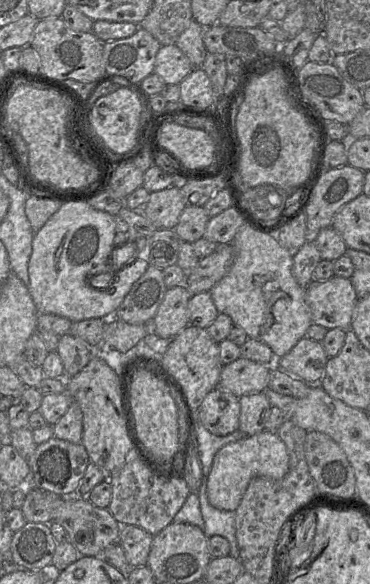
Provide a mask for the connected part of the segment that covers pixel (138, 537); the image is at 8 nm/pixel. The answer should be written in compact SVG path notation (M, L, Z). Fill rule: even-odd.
M120 525L118 543L131 567L147 565L153 536L135 525Z

